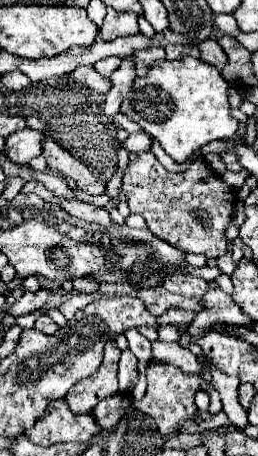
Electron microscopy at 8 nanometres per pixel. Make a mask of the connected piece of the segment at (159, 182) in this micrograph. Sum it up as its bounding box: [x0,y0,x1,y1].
[123,151,235,259]

